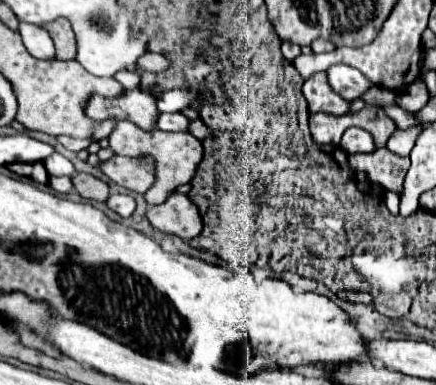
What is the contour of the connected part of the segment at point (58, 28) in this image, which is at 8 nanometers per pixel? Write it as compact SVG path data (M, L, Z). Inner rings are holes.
M59 18L55 20L55 24L47 24L43 28L51 34L59 60L75 58L75 34L65 18Z

